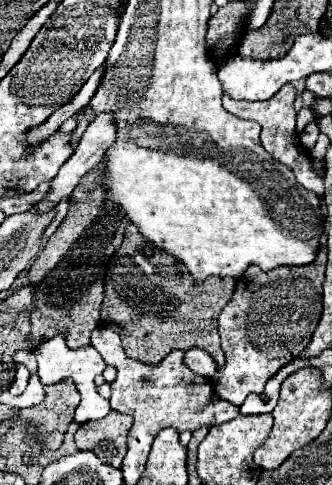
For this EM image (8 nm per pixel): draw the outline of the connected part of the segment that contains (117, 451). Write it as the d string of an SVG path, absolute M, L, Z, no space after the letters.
M110 410L110 414L102 420L82 424L74 434L74 442L80 450L94 452L104 464L122 468L122 458L126 454L126 434L130 426L132 416Z

